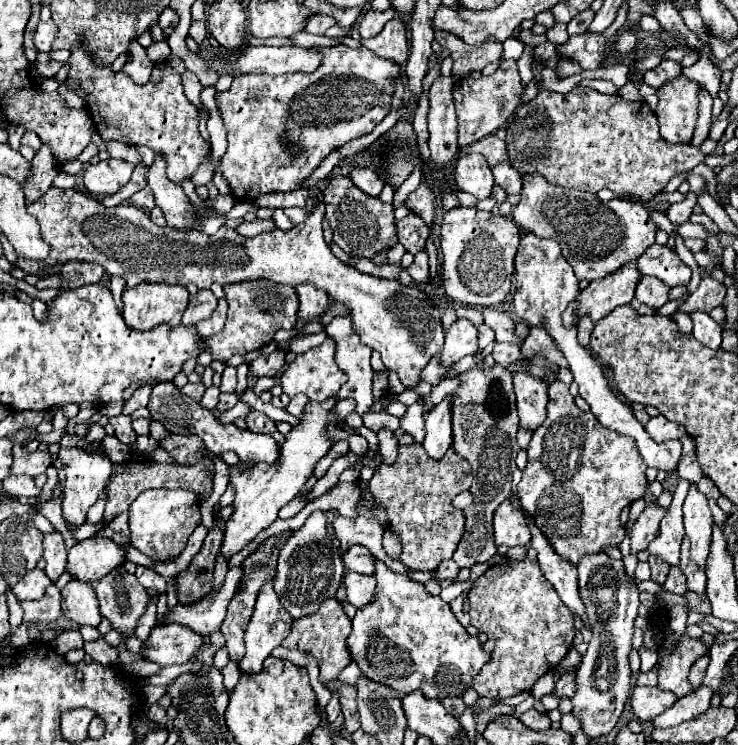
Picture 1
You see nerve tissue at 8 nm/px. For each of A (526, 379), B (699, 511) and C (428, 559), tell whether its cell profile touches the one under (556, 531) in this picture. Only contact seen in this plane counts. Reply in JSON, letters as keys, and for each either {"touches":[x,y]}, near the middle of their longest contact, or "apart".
{"A":{"touches":[546,410]},"B":"apart","C":"apart"}

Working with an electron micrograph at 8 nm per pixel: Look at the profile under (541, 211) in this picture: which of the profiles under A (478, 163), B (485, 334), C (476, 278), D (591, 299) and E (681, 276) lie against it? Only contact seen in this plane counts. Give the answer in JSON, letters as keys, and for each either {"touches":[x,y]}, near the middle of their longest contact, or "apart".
{"A":"apart","B":"apart","C":{"touches":[516,223]},"D":{"touches":[615,271]},"E":{"touches":[645,250]}}

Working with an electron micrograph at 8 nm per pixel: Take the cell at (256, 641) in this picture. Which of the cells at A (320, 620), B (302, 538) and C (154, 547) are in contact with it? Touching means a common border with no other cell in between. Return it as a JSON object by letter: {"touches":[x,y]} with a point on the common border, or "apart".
{"A":{"touches":[288,632]},"B":{"touches":[279,600]},"C":"apart"}

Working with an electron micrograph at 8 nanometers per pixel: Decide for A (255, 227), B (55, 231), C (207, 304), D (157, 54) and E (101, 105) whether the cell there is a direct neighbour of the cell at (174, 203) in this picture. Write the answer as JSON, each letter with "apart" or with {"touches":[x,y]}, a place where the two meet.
{"A":"apart","B":{"touches":[182,230]},"C":"apart","D":"apart","E":{"touches":[165,170]}}

